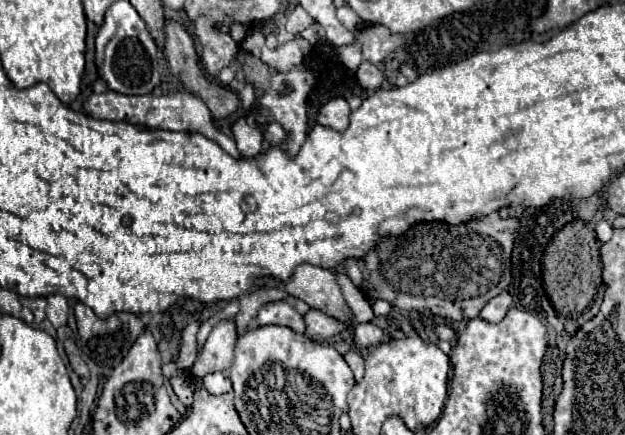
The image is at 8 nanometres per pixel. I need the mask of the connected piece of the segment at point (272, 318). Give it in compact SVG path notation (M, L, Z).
M287 301L267 303L265 307L261 307L257 321L259 321L259 325L287 325L293 331L299 331L299 333L305 331L303 315Z

